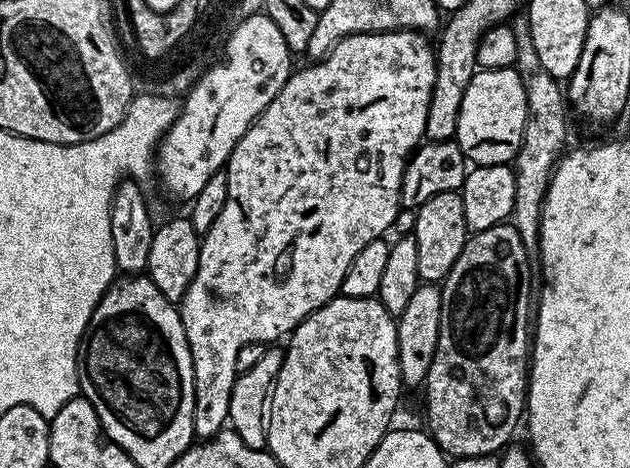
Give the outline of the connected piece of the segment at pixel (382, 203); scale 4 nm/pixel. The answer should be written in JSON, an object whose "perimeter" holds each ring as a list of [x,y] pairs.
{"perimeter":[[[391,29],[388,33],[352,33],[341,38],[335,48],[326,57],[314,60],[313,65],[306,69],[290,72],[283,83],[279,95],[271,99],[271,103],[258,115],[253,126],[239,139],[239,143],[231,151],[227,162],[227,203],[223,203],[223,211],[219,211],[219,219],[211,223],[211,227],[201,239],[199,251],[199,267],[195,271],[195,279],[191,279],[191,287],[187,287],[185,297],[179,302],[181,322],[187,335],[187,343],[193,360],[193,390],[195,391],[195,407],[193,408],[194,438],[214,437],[218,431],[226,428],[229,420],[229,404],[231,403],[231,387],[237,378],[235,358],[247,343],[277,343],[297,328],[304,317],[321,309],[333,300],[341,291],[341,284],[347,275],[347,267],[367,247],[367,243],[384,238],[385,232],[393,225],[397,212],[402,212],[401,184],[405,174],[405,165],[415,150],[422,144],[427,123],[427,107],[431,103],[431,91],[437,74],[437,58],[434,46],[424,32],[416,29]]]}

